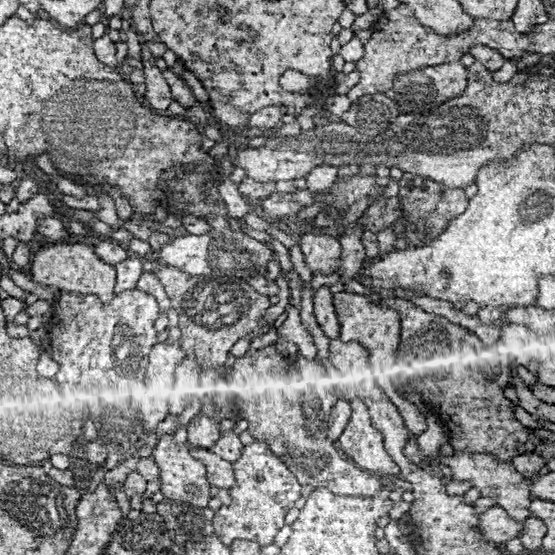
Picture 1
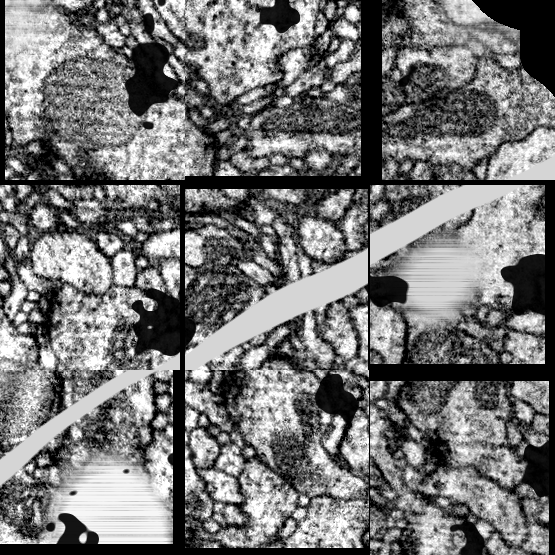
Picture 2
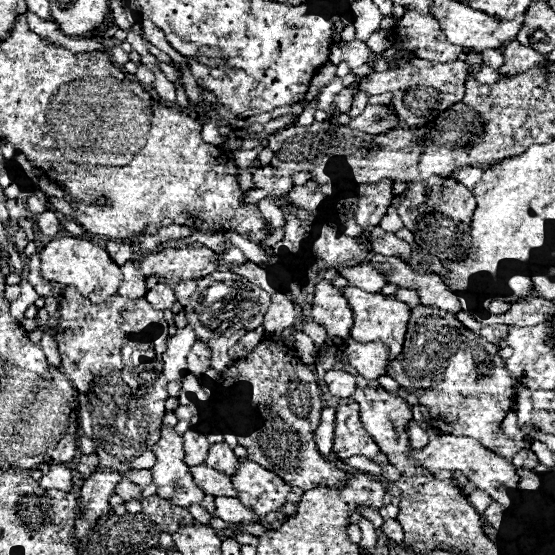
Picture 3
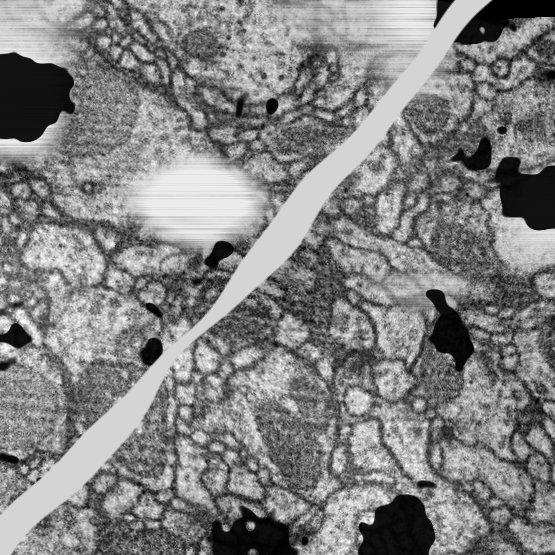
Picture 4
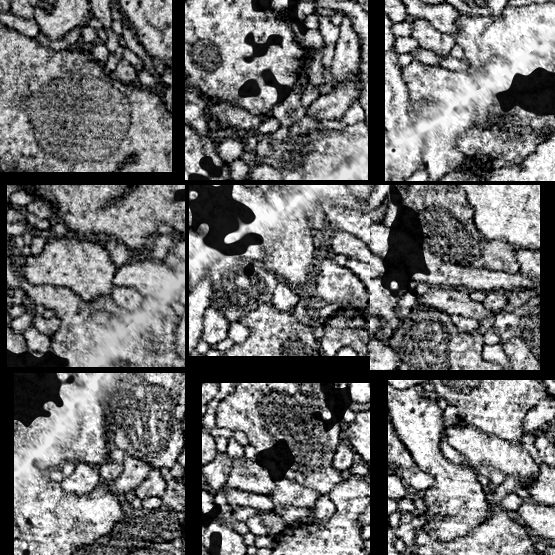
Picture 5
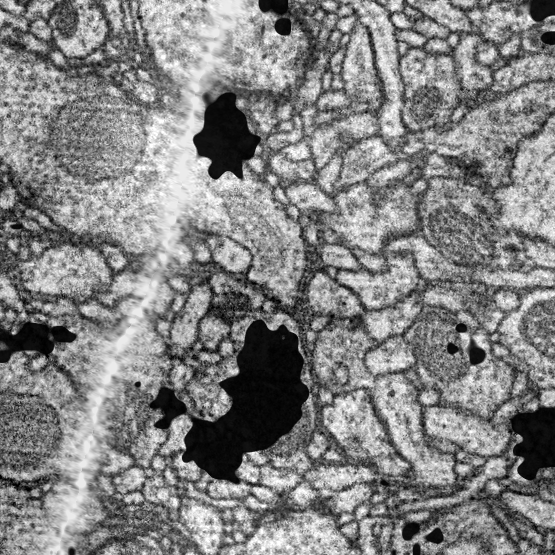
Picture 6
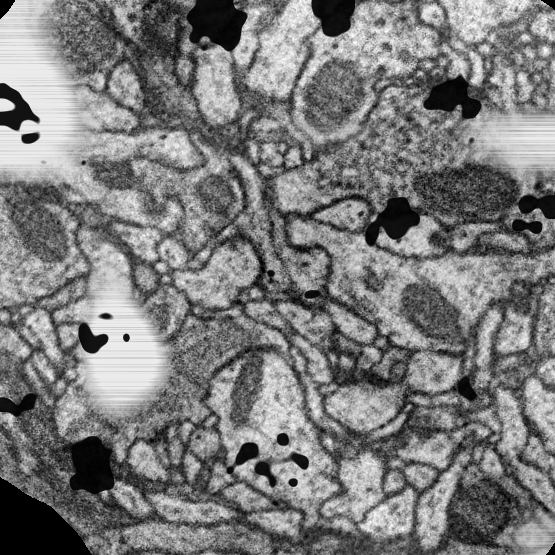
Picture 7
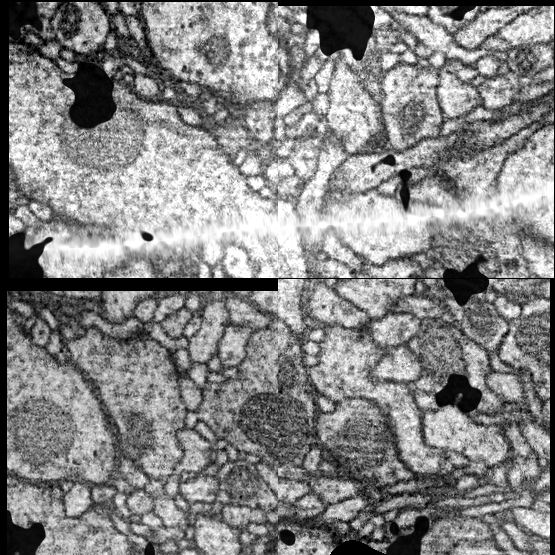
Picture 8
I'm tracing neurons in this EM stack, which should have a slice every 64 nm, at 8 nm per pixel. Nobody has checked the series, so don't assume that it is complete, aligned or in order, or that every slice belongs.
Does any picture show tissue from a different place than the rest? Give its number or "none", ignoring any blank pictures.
7

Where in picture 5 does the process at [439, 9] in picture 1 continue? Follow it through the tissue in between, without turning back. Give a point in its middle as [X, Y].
[480, 36]

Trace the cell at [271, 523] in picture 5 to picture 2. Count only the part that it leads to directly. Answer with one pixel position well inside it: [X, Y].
[235, 517]

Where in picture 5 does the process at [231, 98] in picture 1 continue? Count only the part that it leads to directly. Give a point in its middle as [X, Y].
[199, 8]

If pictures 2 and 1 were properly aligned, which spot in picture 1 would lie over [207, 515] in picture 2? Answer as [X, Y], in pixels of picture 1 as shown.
[205, 503]

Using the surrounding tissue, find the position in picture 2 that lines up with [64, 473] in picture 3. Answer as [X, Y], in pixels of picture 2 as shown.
[57, 470]

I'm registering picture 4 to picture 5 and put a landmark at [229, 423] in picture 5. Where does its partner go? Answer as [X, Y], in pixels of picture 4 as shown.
[220, 430]

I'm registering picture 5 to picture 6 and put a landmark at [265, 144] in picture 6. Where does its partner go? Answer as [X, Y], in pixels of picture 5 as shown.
[252, 155]

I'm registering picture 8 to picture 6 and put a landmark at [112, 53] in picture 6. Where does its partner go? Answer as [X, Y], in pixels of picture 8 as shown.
[114, 45]

